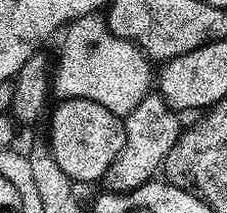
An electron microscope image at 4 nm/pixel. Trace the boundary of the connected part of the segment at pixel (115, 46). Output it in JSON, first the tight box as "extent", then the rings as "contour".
{"extent":[52,16,151,118],"contour":[[[105,16],[78,17],[65,26],[61,37],[62,54],[59,55],[58,61],[56,57],[56,70],[52,75],[52,89],[55,94],[59,93],[59,98],[92,99],[92,103],[100,103],[100,107],[108,107],[108,111],[112,111],[117,117],[125,118],[127,113],[134,110],[136,103],[140,103],[151,92],[151,62],[138,46],[114,34],[107,25]]]}

